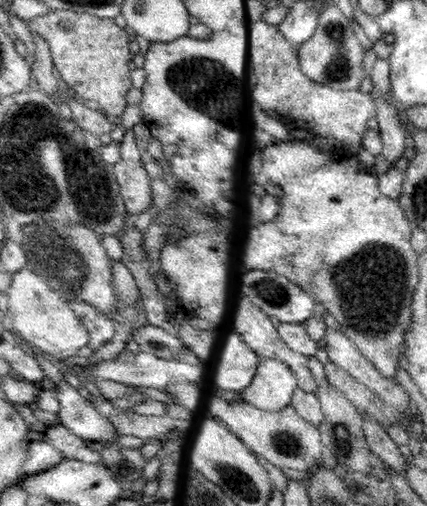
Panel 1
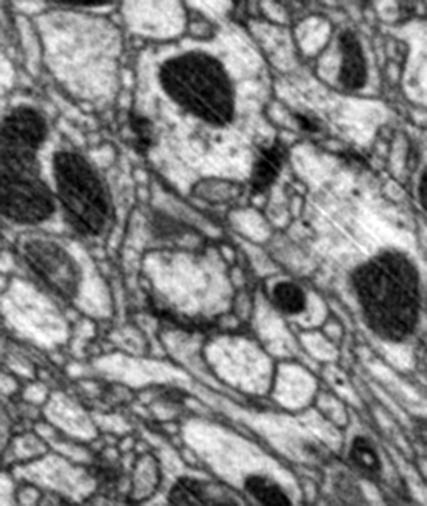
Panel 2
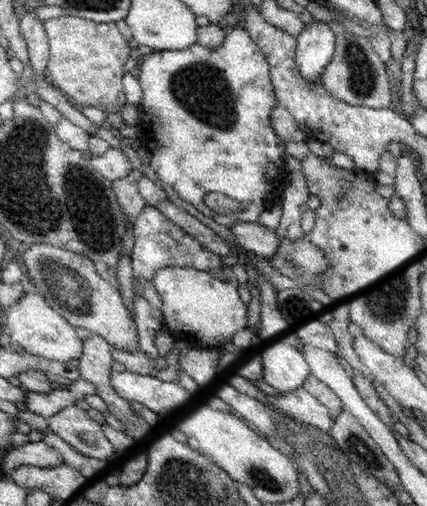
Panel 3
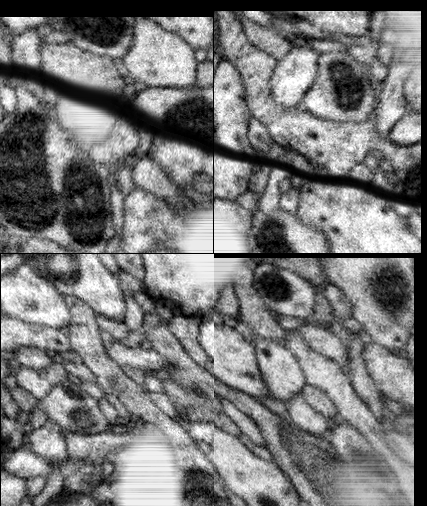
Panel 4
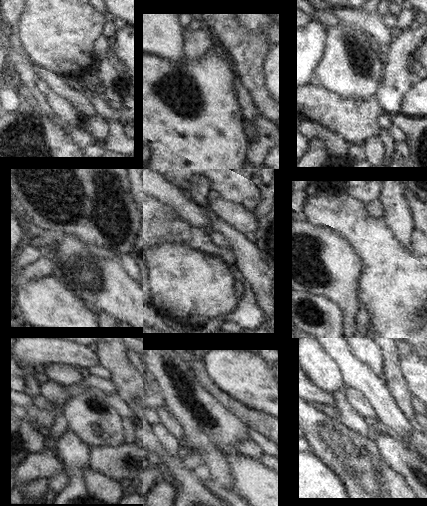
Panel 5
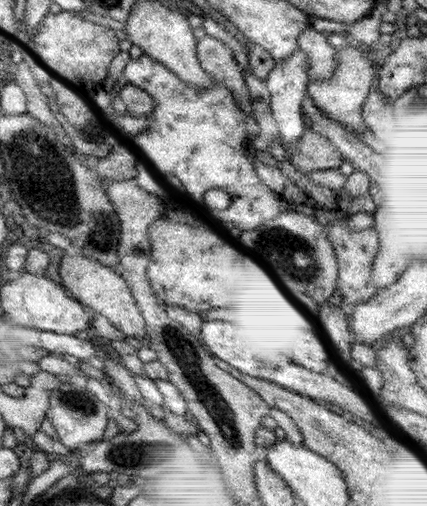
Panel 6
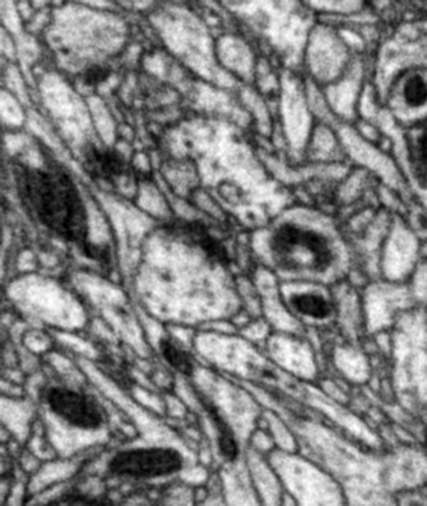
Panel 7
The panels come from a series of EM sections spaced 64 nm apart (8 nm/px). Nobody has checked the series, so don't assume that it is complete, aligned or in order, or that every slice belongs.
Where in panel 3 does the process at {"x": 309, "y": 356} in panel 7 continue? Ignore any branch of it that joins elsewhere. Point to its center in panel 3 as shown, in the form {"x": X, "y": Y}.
{"x": 285, "y": 368}

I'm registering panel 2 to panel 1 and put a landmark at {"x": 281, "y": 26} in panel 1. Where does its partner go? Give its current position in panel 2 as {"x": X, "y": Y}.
{"x": 296, "y": 29}

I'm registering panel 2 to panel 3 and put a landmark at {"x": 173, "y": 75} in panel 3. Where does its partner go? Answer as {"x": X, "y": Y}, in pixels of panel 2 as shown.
{"x": 168, "y": 67}

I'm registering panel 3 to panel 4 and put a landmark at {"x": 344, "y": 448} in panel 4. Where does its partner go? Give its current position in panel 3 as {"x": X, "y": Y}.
{"x": 350, "y": 442}

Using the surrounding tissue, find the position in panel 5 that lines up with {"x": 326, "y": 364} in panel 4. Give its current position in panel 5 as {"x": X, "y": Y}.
{"x": 362, "y": 368}

